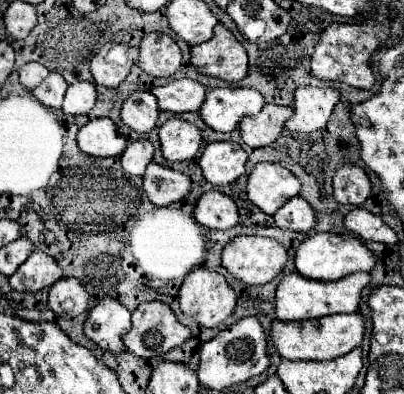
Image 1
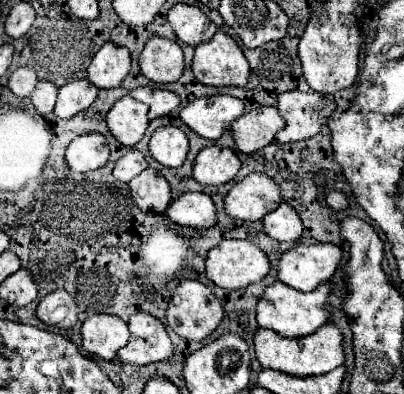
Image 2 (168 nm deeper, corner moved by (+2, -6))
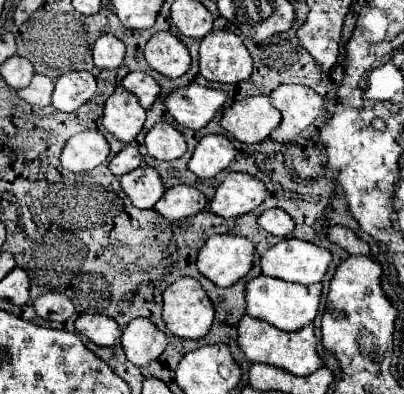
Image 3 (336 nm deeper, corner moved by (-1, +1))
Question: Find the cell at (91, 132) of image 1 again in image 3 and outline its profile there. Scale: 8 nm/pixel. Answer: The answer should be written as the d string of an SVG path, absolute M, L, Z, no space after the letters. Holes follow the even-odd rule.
M81 131L73 135L61 153L61 165L73 173L91 171L109 157L109 143L97 131Z

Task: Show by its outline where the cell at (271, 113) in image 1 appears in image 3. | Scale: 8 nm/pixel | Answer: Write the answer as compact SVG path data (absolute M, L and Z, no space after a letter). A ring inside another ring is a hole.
M267 95L249 97L225 109L221 125L241 143L261 143L273 129L279 127L281 113L273 107Z

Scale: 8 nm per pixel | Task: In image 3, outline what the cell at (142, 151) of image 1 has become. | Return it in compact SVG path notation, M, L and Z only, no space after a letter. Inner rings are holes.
M127 145L127 147L123 147L123 149L111 159L109 171L111 171L113 175L121 177L121 175L125 175L127 171L137 169L141 163L143 163L143 155L139 153L139 149L137 149L135 145Z

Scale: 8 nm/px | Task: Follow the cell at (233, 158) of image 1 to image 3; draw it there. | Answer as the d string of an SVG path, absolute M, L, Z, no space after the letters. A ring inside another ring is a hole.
M205 135L193 151L189 169L197 177L215 177L235 159L237 149L225 135Z

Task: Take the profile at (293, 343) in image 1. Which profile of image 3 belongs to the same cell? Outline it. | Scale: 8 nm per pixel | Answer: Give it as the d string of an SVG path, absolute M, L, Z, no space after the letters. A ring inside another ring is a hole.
M245 315L239 323L239 345L251 363L267 363L267 365L285 369L293 375L311 375L317 369L325 367L321 355L317 353L313 325L307 325L295 333L283 333L275 329L275 325L267 325L267 321L259 321L255 317Z

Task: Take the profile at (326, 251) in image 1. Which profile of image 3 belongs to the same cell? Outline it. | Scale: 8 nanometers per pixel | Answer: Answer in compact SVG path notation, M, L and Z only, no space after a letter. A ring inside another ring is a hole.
M291 237L279 241L261 257L261 269L265 275L283 281L311 285L323 279L331 261L333 255L329 249Z

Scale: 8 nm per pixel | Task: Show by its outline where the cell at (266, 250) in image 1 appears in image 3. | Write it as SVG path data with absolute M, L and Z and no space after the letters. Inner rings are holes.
M213 235L197 257L199 271L217 287L231 287L243 279L255 261L255 245L241 235Z

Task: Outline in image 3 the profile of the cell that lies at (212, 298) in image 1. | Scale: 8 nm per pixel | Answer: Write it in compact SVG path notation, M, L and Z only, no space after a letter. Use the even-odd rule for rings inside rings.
M181 277L163 291L163 321L173 335L201 339L213 317L213 303L197 279Z

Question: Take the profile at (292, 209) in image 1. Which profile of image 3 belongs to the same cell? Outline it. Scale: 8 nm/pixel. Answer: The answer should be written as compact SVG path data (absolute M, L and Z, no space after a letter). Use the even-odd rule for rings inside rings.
M267 209L263 211L263 215L259 217L257 221L265 231L269 231L271 235L277 235L277 237L291 237L293 229L295 229L295 221L293 217L283 211L283 209Z

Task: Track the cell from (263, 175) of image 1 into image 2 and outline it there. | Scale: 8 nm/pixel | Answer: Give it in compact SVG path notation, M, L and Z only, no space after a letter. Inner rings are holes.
M248 174L244 180L234 184L224 196L224 212L238 220L262 220L262 216L276 210L278 204L280 204L280 188L266 174Z

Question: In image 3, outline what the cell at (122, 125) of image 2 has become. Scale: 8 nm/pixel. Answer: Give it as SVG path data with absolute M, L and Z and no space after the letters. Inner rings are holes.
M115 89L107 99L103 111L103 125L119 141L131 143L145 123L145 109L139 105L139 99L127 89Z

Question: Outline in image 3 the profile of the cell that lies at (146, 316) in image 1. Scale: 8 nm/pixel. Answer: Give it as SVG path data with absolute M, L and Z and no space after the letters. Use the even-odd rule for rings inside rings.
M135 317L135 321L129 321L129 325L123 329L121 345L127 359L133 365L143 367L165 351L167 335L159 331L153 321L147 321L147 317Z

